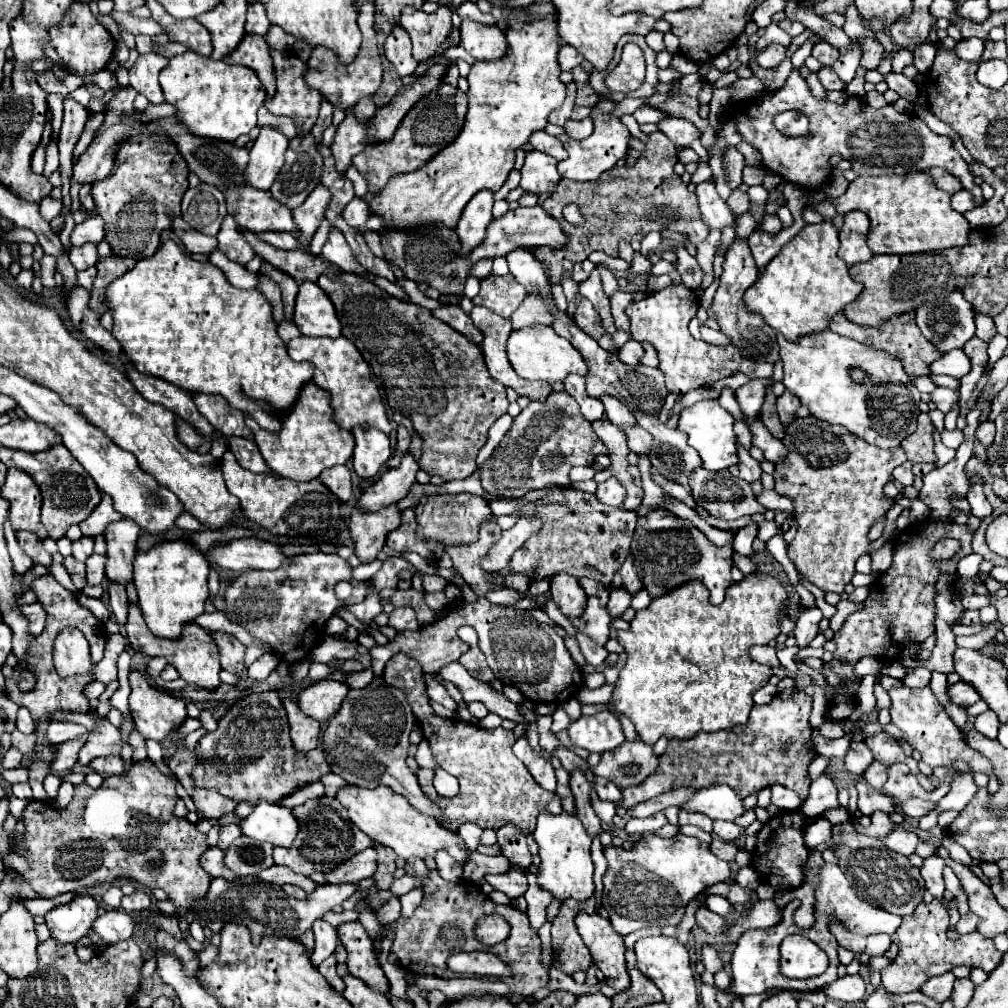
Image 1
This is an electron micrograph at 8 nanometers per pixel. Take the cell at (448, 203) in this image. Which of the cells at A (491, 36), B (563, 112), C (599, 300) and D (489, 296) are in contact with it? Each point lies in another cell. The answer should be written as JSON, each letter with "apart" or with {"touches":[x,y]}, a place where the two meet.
{"A":{"touches":[500,58]},"B":{"touches":[558,106]},"C":"apart","D":"apart"}

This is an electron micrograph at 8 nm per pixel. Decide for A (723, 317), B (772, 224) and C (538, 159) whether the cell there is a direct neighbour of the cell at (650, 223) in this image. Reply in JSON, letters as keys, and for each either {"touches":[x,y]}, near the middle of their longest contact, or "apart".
{"A":"apart","B":"apart","C":{"touches":[556,186]}}

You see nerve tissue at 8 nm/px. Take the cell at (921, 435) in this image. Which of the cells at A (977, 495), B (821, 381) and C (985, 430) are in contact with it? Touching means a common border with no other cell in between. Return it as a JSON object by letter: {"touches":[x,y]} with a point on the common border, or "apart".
{"A":"apart","B":{"touches":[915,429]},"C":"apart"}

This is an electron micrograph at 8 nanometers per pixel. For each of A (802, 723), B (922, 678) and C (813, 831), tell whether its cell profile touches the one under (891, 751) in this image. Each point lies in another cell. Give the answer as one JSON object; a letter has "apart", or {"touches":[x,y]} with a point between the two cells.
{"A":"apart","B":"apart","C":"apart"}

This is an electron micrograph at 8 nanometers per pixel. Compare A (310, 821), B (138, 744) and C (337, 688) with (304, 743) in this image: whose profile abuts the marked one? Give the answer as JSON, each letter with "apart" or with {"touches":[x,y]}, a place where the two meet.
{"A":"apart","B":"apart","C":{"touches":[305,714]}}

